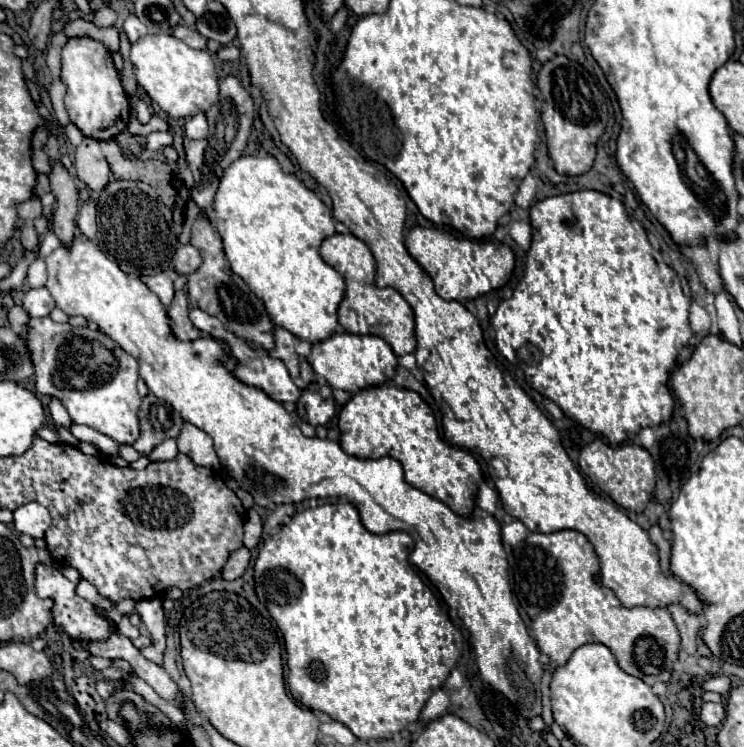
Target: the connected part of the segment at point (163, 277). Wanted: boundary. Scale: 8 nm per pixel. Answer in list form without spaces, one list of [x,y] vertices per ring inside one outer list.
[[[169,268],[169,270],[165,270],[161,274],[155,274],[155,276],[143,276],[141,280],[159,296],[161,304],[165,308],[169,308],[171,306],[171,300],[175,296],[175,292],[173,292],[173,280],[175,278],[177,278],[177,272]]]

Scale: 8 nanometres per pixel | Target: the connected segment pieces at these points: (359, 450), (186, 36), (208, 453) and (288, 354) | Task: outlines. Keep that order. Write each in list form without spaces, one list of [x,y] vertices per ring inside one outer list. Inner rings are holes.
[[[371,386],[357,392],[339,414],[341,448],[357,458],[391,456],[401,462],[405,480],[433,498],[441,498],[455,514],[471,516],[475,492],[481,480],[477,460],[469,451],[452,446],[439,436],[429,404],[413,390],[395,386]]]
[[[177,26],[173,28],[175,36],[181,38],[185,44],[189,44],[191,48],[199,48],[199,50],[207,50],[207,38],[201,36],[197,30],[187,28],[187,26]]]
[[[185,422],[179,436],[177,436],[177,446],[179,446],[179,452],[189,456],[195,464],[215,468],[215,470],[221,468],[211,436],[205,434],[203,430],[199,430],[197,426]]]
[[[277,328],[275,330],[275,348],[269,352],[271,358],[277,358],[281,360],[291,378],[297,378],[299,376],[299,354],[295,352],[295,344],[299,344],[301,340],[297,336],[293,336],[291,332],[287,332],[285,328]]]

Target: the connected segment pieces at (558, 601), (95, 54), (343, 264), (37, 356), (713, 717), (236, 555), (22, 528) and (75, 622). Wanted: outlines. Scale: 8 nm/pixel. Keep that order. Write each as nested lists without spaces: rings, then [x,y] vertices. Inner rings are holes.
[[[559,530],[559,532],[551,532],[551,534],[533,532],[533,534],[529,534],[529,536],[513,550],[513,556],[515,556],[515,568],[513,568],[513,572],[515,572],[515,594],[517,594],[517,598],[519,598],[521,608],[523,608],[523,610],[529,614],[529,618],[531,618],[531,632],[533,632],[533,638],[535,638],[539,650],[541,650],[543,654],[547,654],[553,662],[557,662],[559,666],[563,666],[563,664],[569,660],[569,656],[573,654],[573,650],[577,650],[579,646],[589,644],[589,642],[601,642],[601,644],[605,644],[605,646],[613,652],[617,664],[619,664],[627,674],[641,678],[645,684],[653,686],[655,682],[667,682],[667,680],[671,678],[671,670],[673,670],[673,664],[677,662],[677,654],[679,654],[679,646],[681,646],[679,632],[677,632],[677,626],[675,626],[671,614],[669,614],[665,608],[651,608],[651,606],[625,608],[625,606],[621,606],[621,602],[615,598],[613,590],[609,590],[607,586],[603,586],[603,584],[597,580],[597,576],[599,576],[597,554],[595,554],[595,550],[593,550],[593,544],[591,544],[581,532],[577,532],[577,530]]]
[[[69,38],[61,54],[61,82],[67,88],[65,108],[71,122],[89,138],[109,140],[129,122],[129,102],[109,50],[93,38]],[[105,132],[105,134],[103,134]]]
[[[333,234],[321,244],[321,258],[345,278],[345,298],[339,304],[339,324],[351,334],[377,334],[397,356],[415,352],[415,318],[407,300],[394,288],[377,288],[375,258],[369,246],[353,234]]]
[[[49,316],[47,318],[31,318],[29,334],[27,334],[27,348],[31,354],[33,368],[35,368],[33,380],[35,380],[37,392],[61,400],[61,404],[67,408],[67,412],[75,424],[95,428],[97,432],[113,438],[119,444],[133,444],[139,438],[137,410],[141,404],[141,396],[137,394],[137,386],[135,386],[137,378],[139,378],[139,364],[119,344],[115,344],[107,334],[103,334],[99,330],[91,330],[91,328],[57,324]]]
[[[705,702],[703,704],[703,708],[701,708],[701,720],[707,726],[719,726],[723,718],[725,718],[723,704],[715,704],[715,702]]]
[[[243,546],[239,548],[237,552],[233,552],[223,568],[223,578],[225,580],[237,580],[239,576],[243,576],[243,572],[247,570],[249,566],[249,560],[251,560],[251,552]]]
[[[29,502],[15,510],[13,524],[15,530],[21,534],[27,534],[31,538],[43,538],[43,534],[51,526],[51,514],[47,512],[45,506],[37,502]]]
[[[39,564],[37,566],[37,584],[35,584],[37,596],[39,598],[51,598],[53,600],[53,624],[55,628],[63,628],[63,632],[71,638],[71,640],[81,640],[81,642],[91,642],[91,640],[107,640],[107,636],[111,636],[111,632],[115,632],[115,626],[97,614],[97,608],[87,602],[85,598],[77,596],[75,592],[75,584],[69,582],[59,570],[53,570],[47,564]]]

